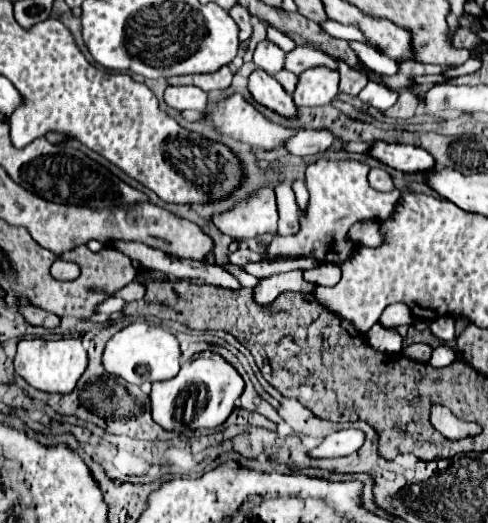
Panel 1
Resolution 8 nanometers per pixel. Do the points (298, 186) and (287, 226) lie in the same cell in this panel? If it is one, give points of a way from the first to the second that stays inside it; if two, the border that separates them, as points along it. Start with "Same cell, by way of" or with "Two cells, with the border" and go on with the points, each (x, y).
Two cells, with the border (291, 185), (293, 191), (295, 192), (296, 202), (301, 215)

